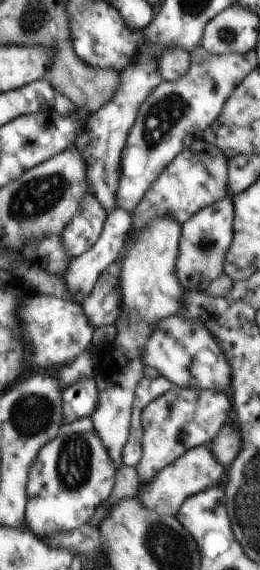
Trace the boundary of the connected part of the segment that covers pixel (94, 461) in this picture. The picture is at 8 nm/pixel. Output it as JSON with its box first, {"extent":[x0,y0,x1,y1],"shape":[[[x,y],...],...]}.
{"extent":[25,418,116,539],"shape":[[[80,418],[74,421],[65,420],[58,435],[40,449],[30,466],[25,527],[43,539],[44,536],[49,536],[54,532],[76,530],[88,524],[99,503],[104,503],[109,498],[114,487],[114,475],[116,475],[116,469],[114,469],[113,462],[109,458],[109,452],[97,434],[93,420],[91,418]]]}

